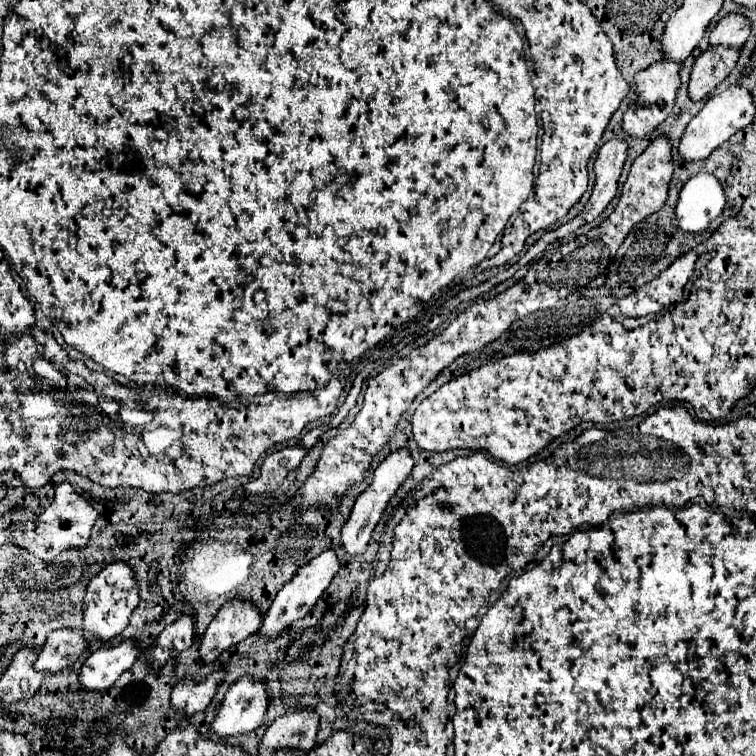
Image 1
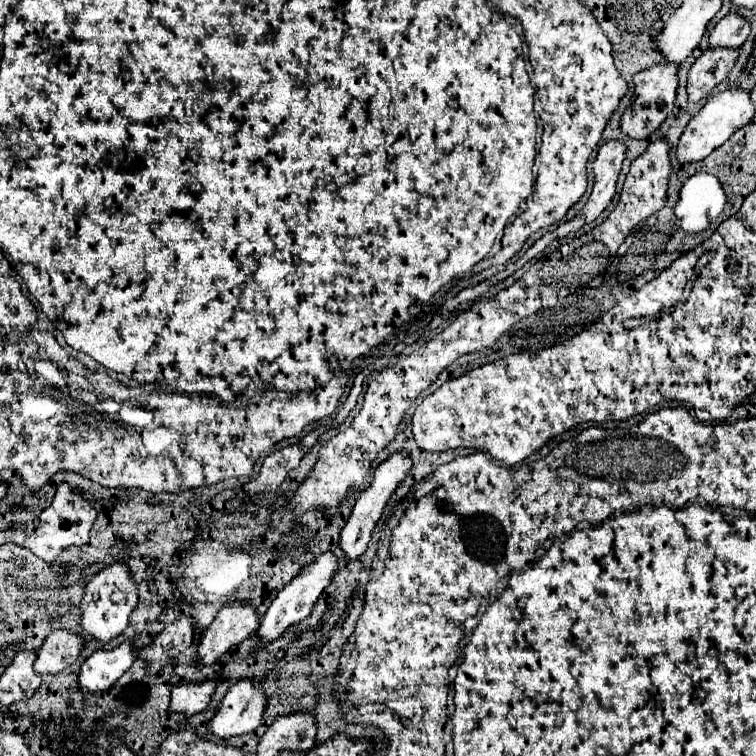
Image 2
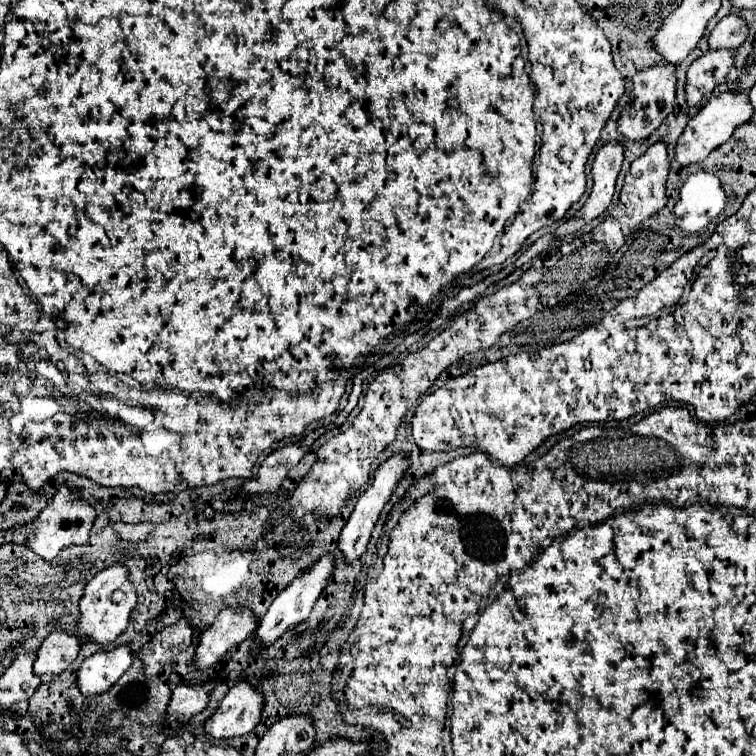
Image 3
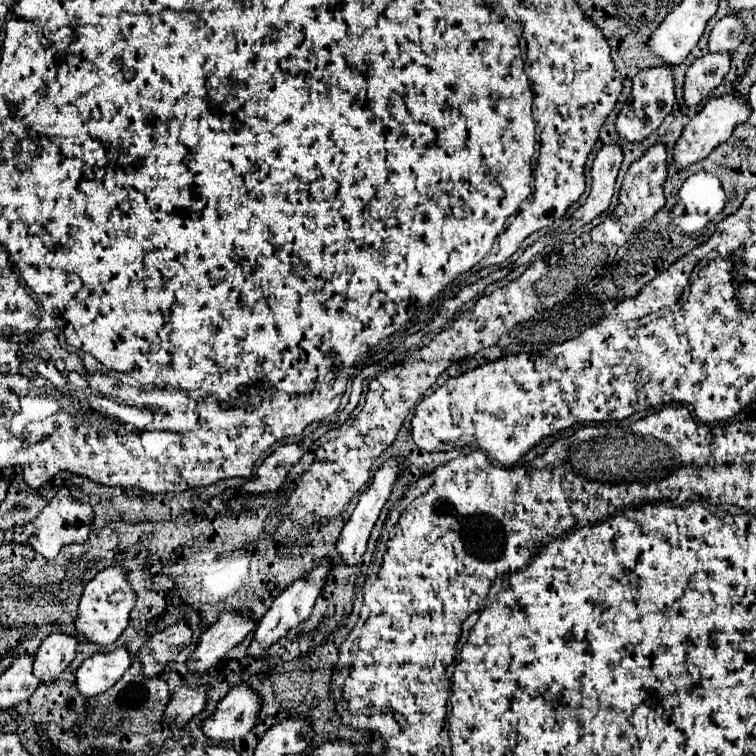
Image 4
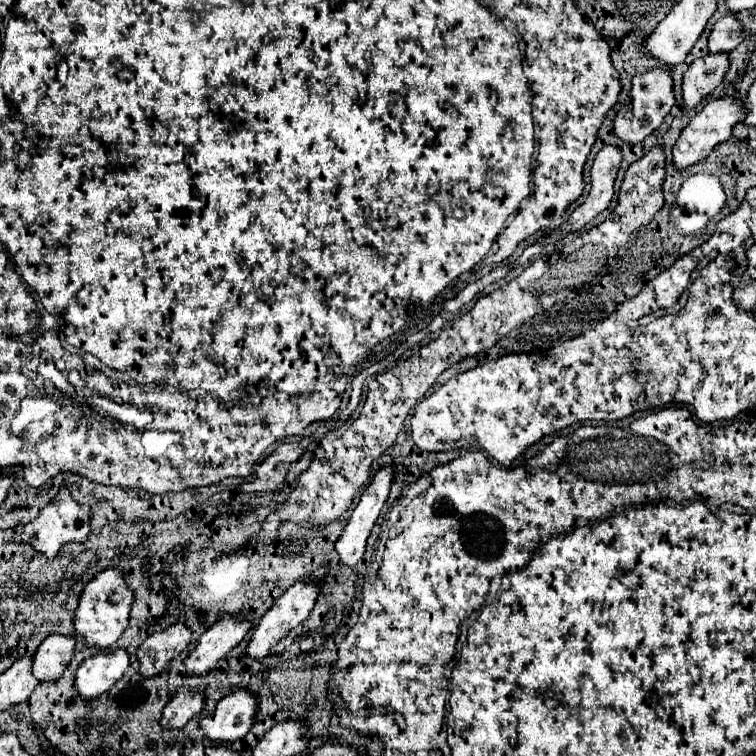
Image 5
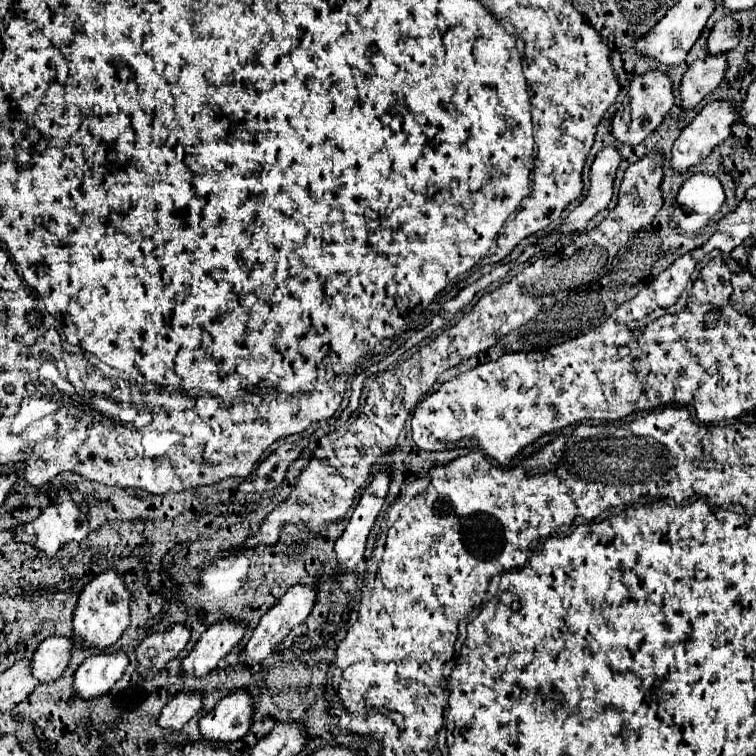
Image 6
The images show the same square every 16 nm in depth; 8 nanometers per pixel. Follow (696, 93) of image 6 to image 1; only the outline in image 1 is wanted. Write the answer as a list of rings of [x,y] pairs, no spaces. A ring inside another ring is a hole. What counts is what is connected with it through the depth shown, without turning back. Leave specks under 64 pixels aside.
[[[710,46],[692,66],[688,80],[688,96],[692,102],[706,98],[736,66],[740,48]]]

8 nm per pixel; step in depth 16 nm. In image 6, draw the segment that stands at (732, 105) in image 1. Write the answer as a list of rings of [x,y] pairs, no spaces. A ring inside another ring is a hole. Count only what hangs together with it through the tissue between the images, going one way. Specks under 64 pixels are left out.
[[[720,100],[720,102],[710,102],[706,104],[698,114],[696,118],[686,126],[682,128],[680,136],[676,138],[676,144],[672,146],[672,158],[670,158],[670,164],[672,164],[672,170],[678,172],[678,174],[684,174],[688,168],[692,168],[694,164],[698,164],[700,160],[704,160],[712,148],[716,144],[720,144],[728,134],[730,134],[730,124],[736,122],[740,118],[738,114],[738,106],[732,104],[732,102],[726,102],[726,100]]]

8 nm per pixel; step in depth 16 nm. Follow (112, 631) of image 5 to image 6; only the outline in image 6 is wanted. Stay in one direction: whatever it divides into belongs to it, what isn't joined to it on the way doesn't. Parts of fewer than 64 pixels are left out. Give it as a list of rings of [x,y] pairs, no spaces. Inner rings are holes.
[[[114,570],[98,574],[92,582],[86,584],[86,588],[78,596],[78,604],[74,610],[74,636],[82,640],[84,648],[98,648],[98,650],[110,648],[130,624],[128,602],[130,590],[124,586],[124,582]]]

